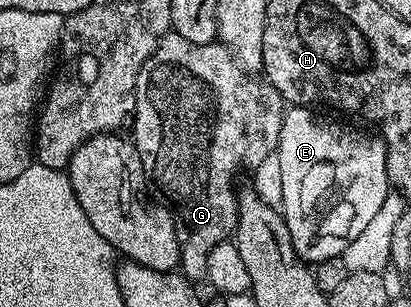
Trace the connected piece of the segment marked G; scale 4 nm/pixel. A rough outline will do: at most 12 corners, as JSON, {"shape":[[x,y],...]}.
{"shape":[[163,36],[131,138],[179,271],[236,232],[285,102],[220,41]]}

